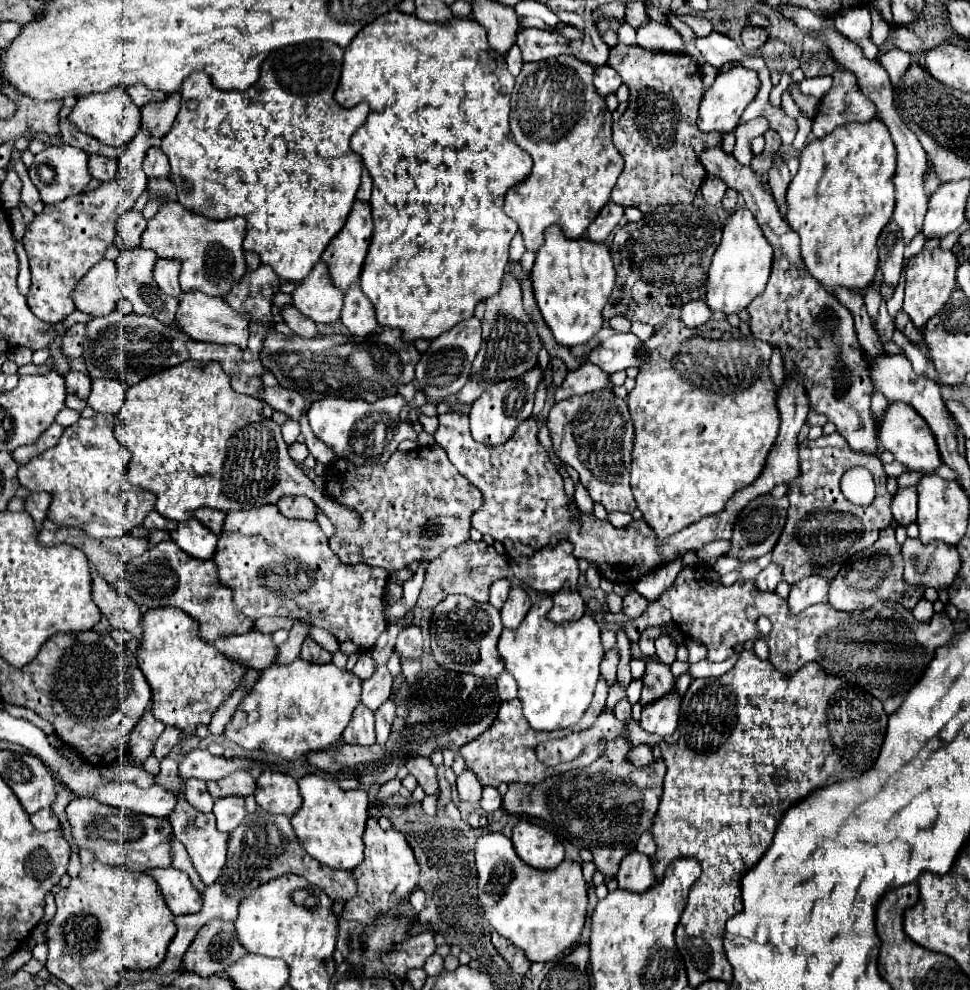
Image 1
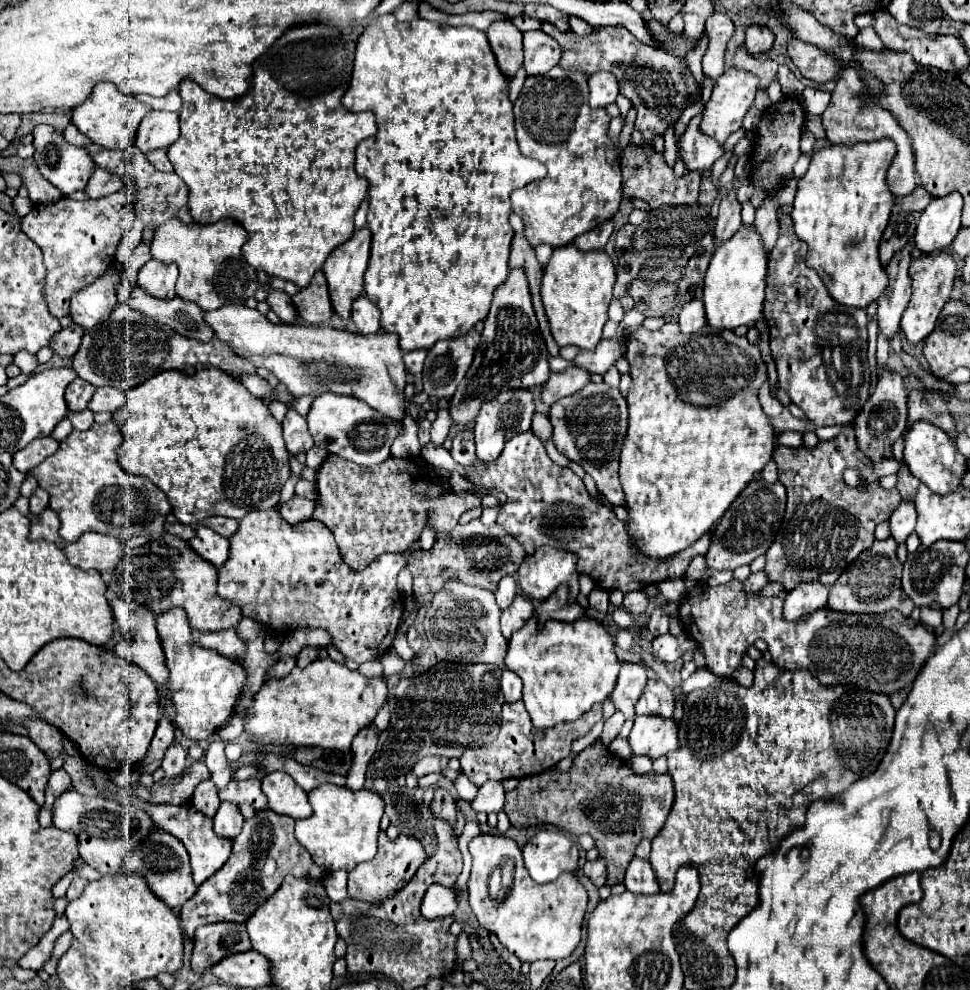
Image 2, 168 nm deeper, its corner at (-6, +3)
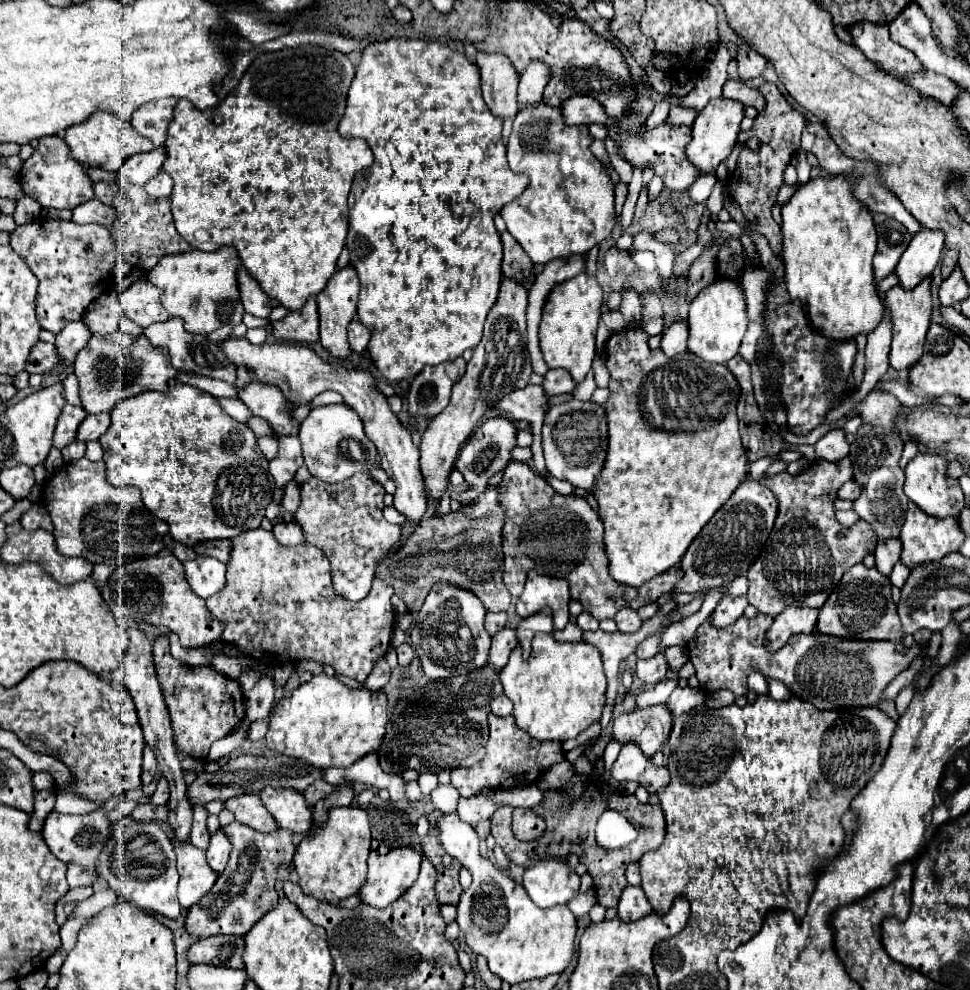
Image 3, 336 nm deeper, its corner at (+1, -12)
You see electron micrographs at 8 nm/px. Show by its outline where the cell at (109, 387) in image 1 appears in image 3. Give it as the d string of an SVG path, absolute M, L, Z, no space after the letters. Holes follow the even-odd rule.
M102 412L102 414L88 414L86 420L80 424L78 428L78 434L76 434L76 440L80 442L92 442L92 440L98 440L110 426L110 414L108 412Z

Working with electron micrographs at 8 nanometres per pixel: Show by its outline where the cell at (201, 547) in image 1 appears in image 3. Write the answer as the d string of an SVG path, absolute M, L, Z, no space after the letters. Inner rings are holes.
M198 556L196 560L184 562L184 570L190 588L204 600L218 594L226 584L226 566L216 558Z

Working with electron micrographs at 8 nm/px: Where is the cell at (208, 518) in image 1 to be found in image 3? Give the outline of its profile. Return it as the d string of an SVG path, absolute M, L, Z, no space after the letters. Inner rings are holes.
M208 540L194 546L194 552L198 556L214 556L224 564L228 562L230 550L232 550L232 540Z

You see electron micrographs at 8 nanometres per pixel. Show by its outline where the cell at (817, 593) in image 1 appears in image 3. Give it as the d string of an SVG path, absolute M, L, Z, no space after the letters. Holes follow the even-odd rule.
M790 606L774 618L774 624L766 632L766 648L770 652L780 650L792 636L810 634L816 628L818 610Z

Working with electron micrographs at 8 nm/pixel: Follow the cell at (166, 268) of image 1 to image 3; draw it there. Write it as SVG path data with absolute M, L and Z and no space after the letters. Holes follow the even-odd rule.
M146 278L134 282L120 294L120 306L126 318L146 328L154 322L166 322L170 316L160 304L160 290L154 288Z

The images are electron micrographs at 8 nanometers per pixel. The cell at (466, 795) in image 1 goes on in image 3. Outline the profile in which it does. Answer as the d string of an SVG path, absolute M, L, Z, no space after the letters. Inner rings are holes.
M440 784L430 794L430 802L440 812L454 812L456 810L456 804L458 804L458 798L460 798L458 796L458 790L452 784Z

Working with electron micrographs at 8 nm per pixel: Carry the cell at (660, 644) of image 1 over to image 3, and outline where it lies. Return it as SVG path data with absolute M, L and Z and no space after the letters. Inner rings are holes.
M656 654L654 658L648 660L638 660L634 670L634 674L646 684L658 684L660 680L666 678L666 672L668 672L668 662L664 654Z

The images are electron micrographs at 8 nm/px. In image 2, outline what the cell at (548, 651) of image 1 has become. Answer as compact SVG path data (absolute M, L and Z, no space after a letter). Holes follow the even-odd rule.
M531 617L509 639L505 665L523 679L523 703L537 729L577 721L593 703L611 695L619 675L613 637L591 617L573 623L547 621L541 629L537 617Z

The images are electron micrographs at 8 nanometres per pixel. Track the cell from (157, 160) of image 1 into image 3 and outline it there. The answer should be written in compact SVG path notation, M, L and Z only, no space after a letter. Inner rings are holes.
M158 172L158 176L150 180L144 190L150 194L150 198L168 198L172 194L172 186L172 178L166 172Z

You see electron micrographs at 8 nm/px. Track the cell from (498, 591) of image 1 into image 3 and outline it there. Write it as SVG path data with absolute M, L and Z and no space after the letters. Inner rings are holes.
M488 612L486 614L486 622L484 622L484 628L486 628L486 632L490 634L490 636L494 636L498 630L502 630L506 626L506 612L498 612L498 614L494 614L494 612Z

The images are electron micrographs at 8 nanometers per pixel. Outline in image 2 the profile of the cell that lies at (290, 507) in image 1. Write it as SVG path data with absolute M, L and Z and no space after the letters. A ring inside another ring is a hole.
M293 495L289 501L279 503L277 509L281 511L281 515L283 515L283 519L287 523L301 523L301 521L311 519L313 509L315 509L315 503L311 499L307 499L307 497Z

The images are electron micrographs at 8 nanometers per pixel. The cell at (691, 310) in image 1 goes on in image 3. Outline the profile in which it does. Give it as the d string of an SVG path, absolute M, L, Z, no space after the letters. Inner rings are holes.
M672 322L664 332L662 332L662 342L660 348L668 358L674 358L678 354L686 352L686 322Z

